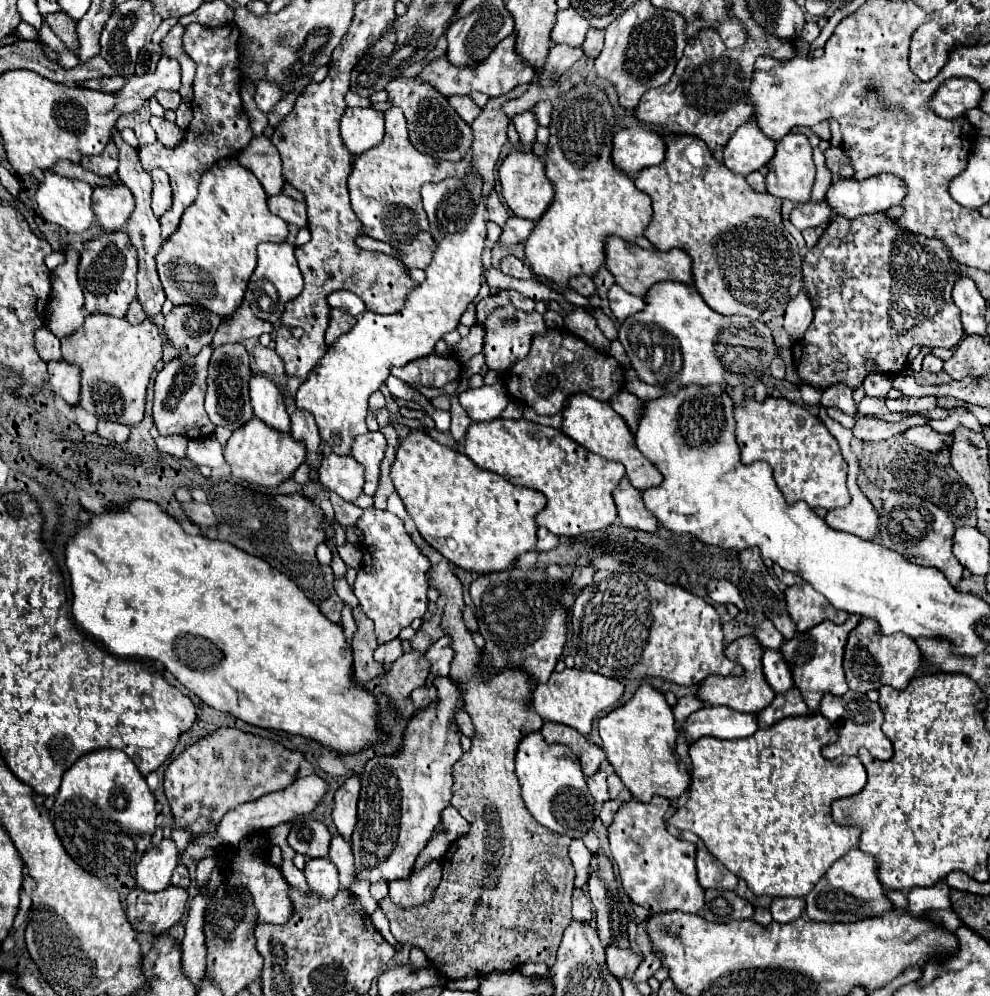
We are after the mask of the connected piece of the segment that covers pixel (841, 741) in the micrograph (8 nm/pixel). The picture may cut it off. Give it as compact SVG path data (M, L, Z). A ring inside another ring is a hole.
M848 690L844 696L834 696L826 694L820 702L820 714L830 720L830 724L838 732L838 742L830 744L822 750L824 758L836 758L836 756L858 756L858 748L868 748L870 754L878 760L888 760L892 758L892 742L884 736L882 732L882 710L878 702L870 702L866 694L852 692Z

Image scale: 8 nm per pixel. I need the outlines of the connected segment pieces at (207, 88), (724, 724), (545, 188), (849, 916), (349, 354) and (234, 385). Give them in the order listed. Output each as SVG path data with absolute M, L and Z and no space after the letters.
M234 22L216 26L216 28L206 28L200 24L190 24L186 28L184 50L198 66L196 78L194 78L194 98L192 98L194 118L188 127L190 136L182 140L176 148L166 148L160 142L138 148L140 162L146 170L164 168L170 176L174 204L160 218L160 224L164 230L162 232L164 240L168 240L168 236L172 232L176 232L182 212L196 200L198 182L200 182L202 174L216 160L236 156L254 136L248 116L242 108L242 100L240 100L242 76L238 70L238 58L240 58L238 36L240 36L240 30L234 26Z
M704 706L684 722L684 732L688 740L702 736L712 738L746 738L758 730L758 716L746 712L734 712L728 706Z
M512 152L500 164L498 174L500 174L500 184L502 184L502 196L508 208L514 212L514 216L520 216L532 222L540 220L554 196L554 188L546 178L544 164L532 152Z
M852 848L838 862L834 862L806 898L806 914L816 922L848 924L880 916L888 910L894 910L894 904L888 898L888 890L878 880L878 862L860 848Z
M472 170L462 178L446 178L422 186L422 204L436 242L432 262L424 270L426 280L406 296L406 304L400 312L382 316L366 310L356 316L354 328L328 348L318 366L300 384L296 406L314 414L320 436L334 454L350 454L352 440L368 432L368 398L386 382L388 370L432 354L436 342L446 332L456 330L462 312L480 292L484 268L482 250L486 240L482 184L480 174Z
M224 344L214 348L208 368L208 392L206 392L206 414L214 426L226 426L228 430L236 430L254 416L248 396L250 374L252 374L250 354L242 344Z

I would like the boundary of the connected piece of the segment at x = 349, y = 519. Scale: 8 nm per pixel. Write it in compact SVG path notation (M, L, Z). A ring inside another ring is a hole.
M330 492L330 502L332 502L334 510L336 510L336 520L340 522L340 526L348 528L348 526L354 526L356 524L356 520L360 518L362 508L354 506L352 502L346 502L344 498L336 496L334 492Z

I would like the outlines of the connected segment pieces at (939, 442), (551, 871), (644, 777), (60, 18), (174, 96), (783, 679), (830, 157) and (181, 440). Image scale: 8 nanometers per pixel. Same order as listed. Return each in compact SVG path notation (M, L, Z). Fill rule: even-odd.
M918 426L918 428L906 430L904 438L910 444L916 444L918 448L924 448L924 450L930 450L930 452L940 452L940 450L952 446L954 436L952 434L940 434L940 432L932 430L930 426Z
M434 560L430 570L430 586L438 588L440 596L446 600L442 626L444 632L452 636L452 650L456 652L450 674L452 680L456 680L462 688L466 712L470 714L476 728L470 752L462 754L462 758L452 768L452 806L468 820L470 832L450 844L448 852L444 854L442 880L428 904L416 908L400 908L386 896L380 900L380 908L390 920L390 932L396 942L410 942L412 946L424 950L430 964L450 980L484 978L492 972L516 970L526 962L546 962L548 966L554 966L562 934L572 922L570 908L574 890L574 866L568 856L570 836L554 834L534 820L528 808L524 808L520 784L514 772L518 742L526 734L538 732L544 724L544 720L532 710L530 704L534 680L522 668L502 670L488 680L480 678L480 652L462 620L462 584L452 574L446 560Z
M642 682L636 694L626 704L600 718L598 726L606 758L634 798L648 802L652 796L660 794L668 800L676 800L688 792L690 772L676 756L678 728L672 716L672 708L666 704L664 694L654 686Z
M58 12L58 14L48 14L46 24L52 28L52 32L68 46L68 44L76 44L78 46L78 36L76 36L76 22L72 22L72 18L66 12Z
M158 90L154 98L160 102L164 110L176 110L180 104L180 94L178 92L168 92L168 90Z
M766 650L764 652L764 658L762 658L762 664L764 664L764 676L768 680L768 684L780 694L780 692L786 692L788 688L794 686L794 680L792 680L792 672L782 656L780 650Z
M830 146L824 152L824 156L826 156L826 166L834 174L834 178L850 178L850 176L854 176L854 168L850 164L850 158L844 154L844 150L840 146L838 148Z
M158 436L156 440L156 446L160 452L164 454L170 454L170 456L176 456L176 458L184 458L186 456L186 446L188 446L188 440L184 436Z

